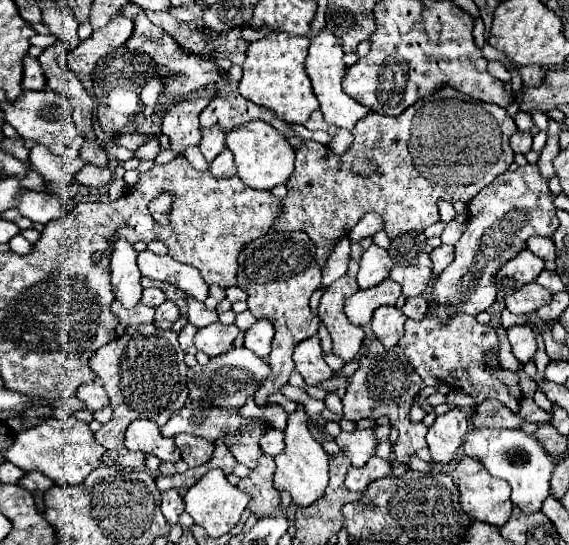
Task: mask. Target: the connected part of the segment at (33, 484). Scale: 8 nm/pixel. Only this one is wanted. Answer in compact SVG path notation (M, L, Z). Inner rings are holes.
M30 472L30 474L24 474L24 476L22 476L22 480L20 480L18 484L34 496L36 506L40 508L40 512L44 512L42 496L44 496L44 492L46 492L54 482L52 482L50 478L46 478L46 476L42 476L40 472Z

